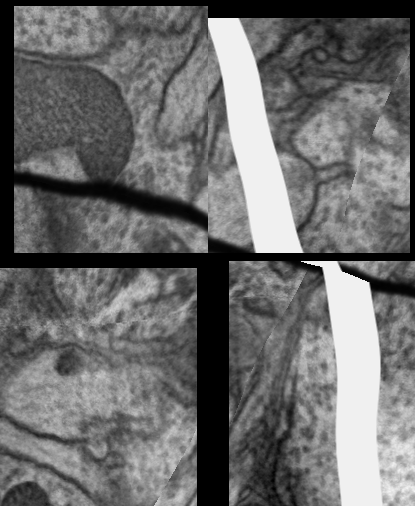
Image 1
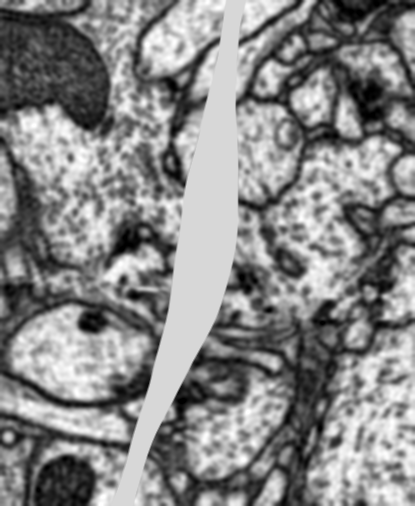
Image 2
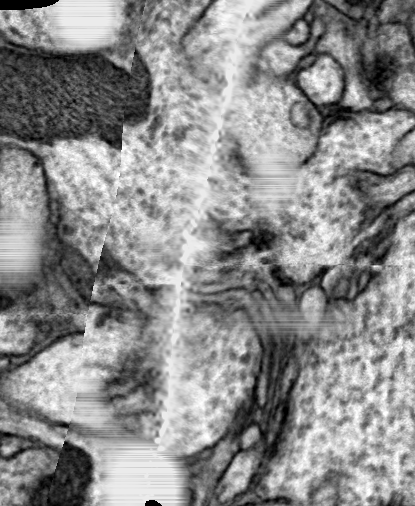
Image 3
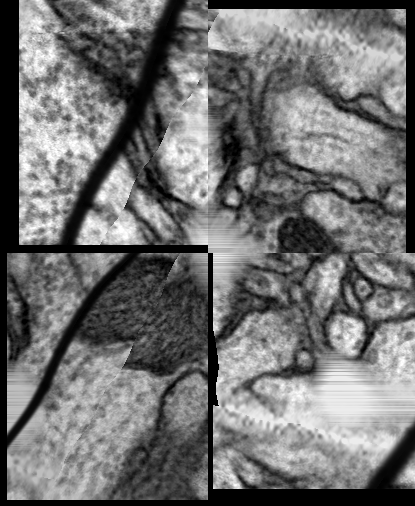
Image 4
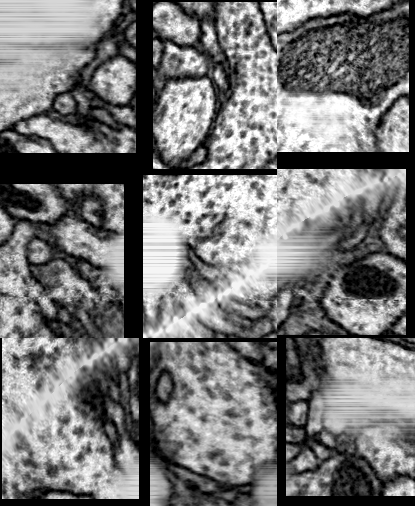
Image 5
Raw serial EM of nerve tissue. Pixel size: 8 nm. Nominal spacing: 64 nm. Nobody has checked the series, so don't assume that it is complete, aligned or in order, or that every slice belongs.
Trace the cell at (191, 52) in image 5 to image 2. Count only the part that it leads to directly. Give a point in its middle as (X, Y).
(271, 81)

